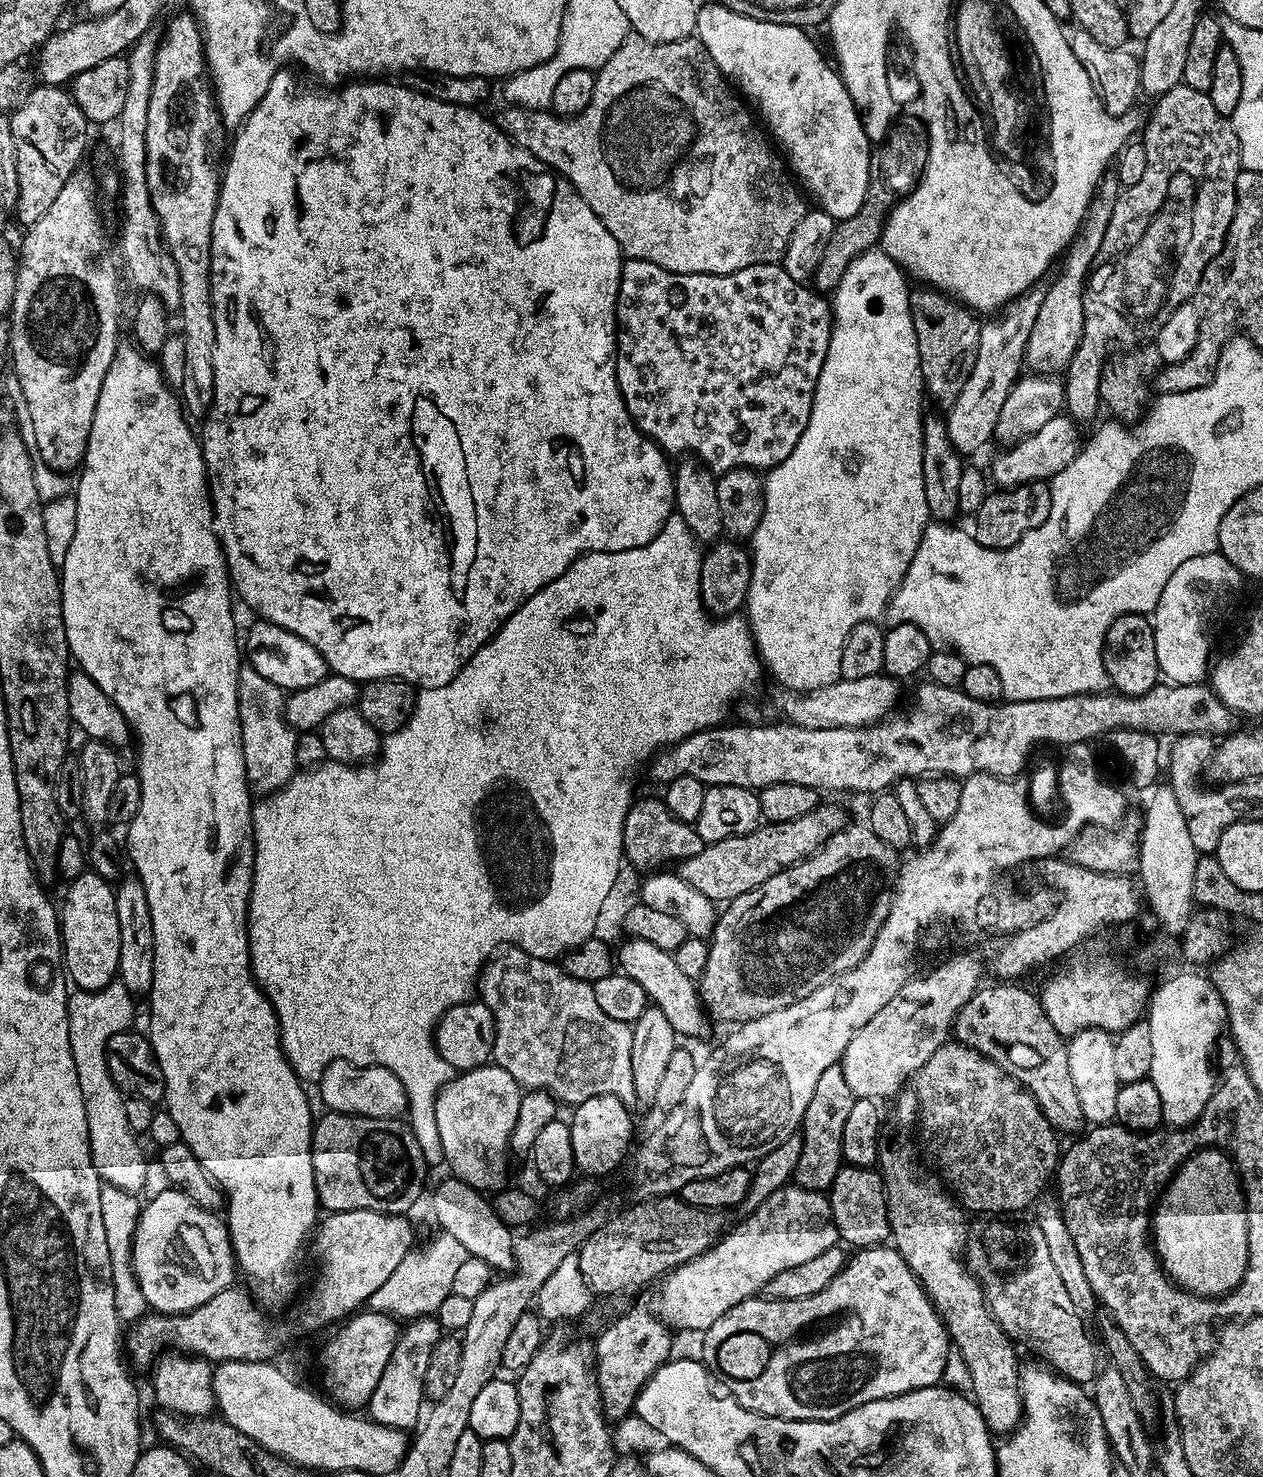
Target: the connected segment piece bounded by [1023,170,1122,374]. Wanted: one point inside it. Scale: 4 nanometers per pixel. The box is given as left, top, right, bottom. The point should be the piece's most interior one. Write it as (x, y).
(1054, 338)

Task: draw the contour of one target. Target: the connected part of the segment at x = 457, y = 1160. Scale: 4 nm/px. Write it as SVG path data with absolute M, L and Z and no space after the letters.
M489 1062L480 1068L471 1068L468 1072L453 1075L448 1085L436 1096L436 1117L438 1118L438 1136L442 1138L442 1150L447 1167L452 1167L451 1175L470 1185L483 1194L492 1194L505 1187L508 1176L508 1156L512 1131L518 1122L518 1108L524 1097L520 1084L506 1074L495 1062Z

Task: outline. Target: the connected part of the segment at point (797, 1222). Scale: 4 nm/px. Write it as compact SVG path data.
M799 1186L779 1188L762 1206L743 1217L745 1220L736 1229L725 1231L724 1235L701 1256L695 1256L684 1264L677 1264L667 1273L660 1284L660 1308L658 1315L669 1328L679 1330L685 1328L688 1332L704 1333L714 1326L726 1310L738 1306L738 1302L751 1300L774 1278L781 1270L790 1270L790 1266L799 1266L802 1262L822 1254L822 1250L837 1247L838 1237L834 1226L834 1214L830 1210L830 1202L823 1192L805 1190Z

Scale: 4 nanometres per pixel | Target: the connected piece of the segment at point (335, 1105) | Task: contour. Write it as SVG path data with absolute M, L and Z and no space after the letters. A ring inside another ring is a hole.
M335 1060L326 1066L322 1078L318 1081L320 1100L330 1112L341 1112L351 1116L382 1118L394 1120L403 1117L408 1110L406 1090L390 1070L382 1066L362 1066L345 1060Z

